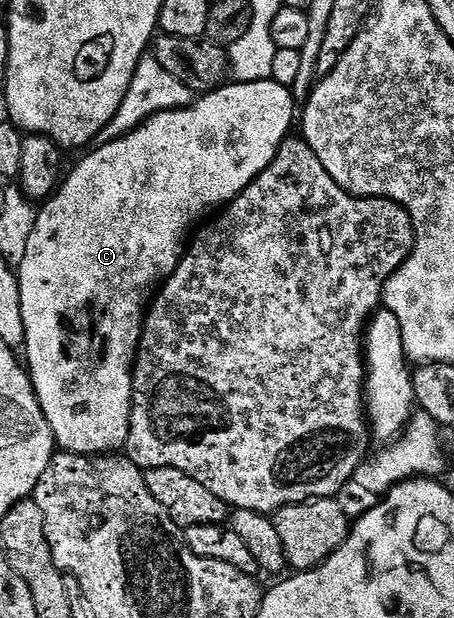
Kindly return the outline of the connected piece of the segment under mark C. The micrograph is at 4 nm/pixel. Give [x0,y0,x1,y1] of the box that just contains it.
[17,80,297,456]

